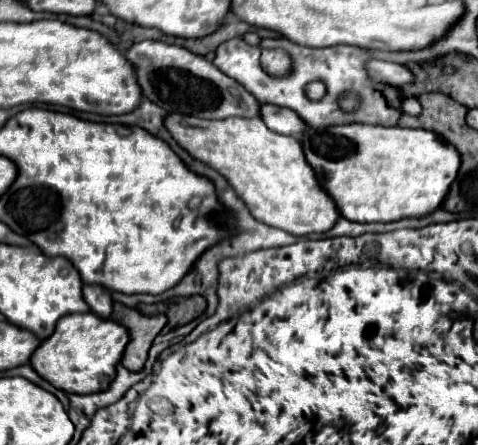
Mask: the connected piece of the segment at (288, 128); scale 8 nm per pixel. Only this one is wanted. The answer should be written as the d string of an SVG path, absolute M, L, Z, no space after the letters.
M260 104L262 106L262 122L278 132L278 134L286 134L286 136L294 136L298 138L306 124L298 118L298 114L294 114L294 110L290 108L282 108L282 106L274 106L274 104Z

